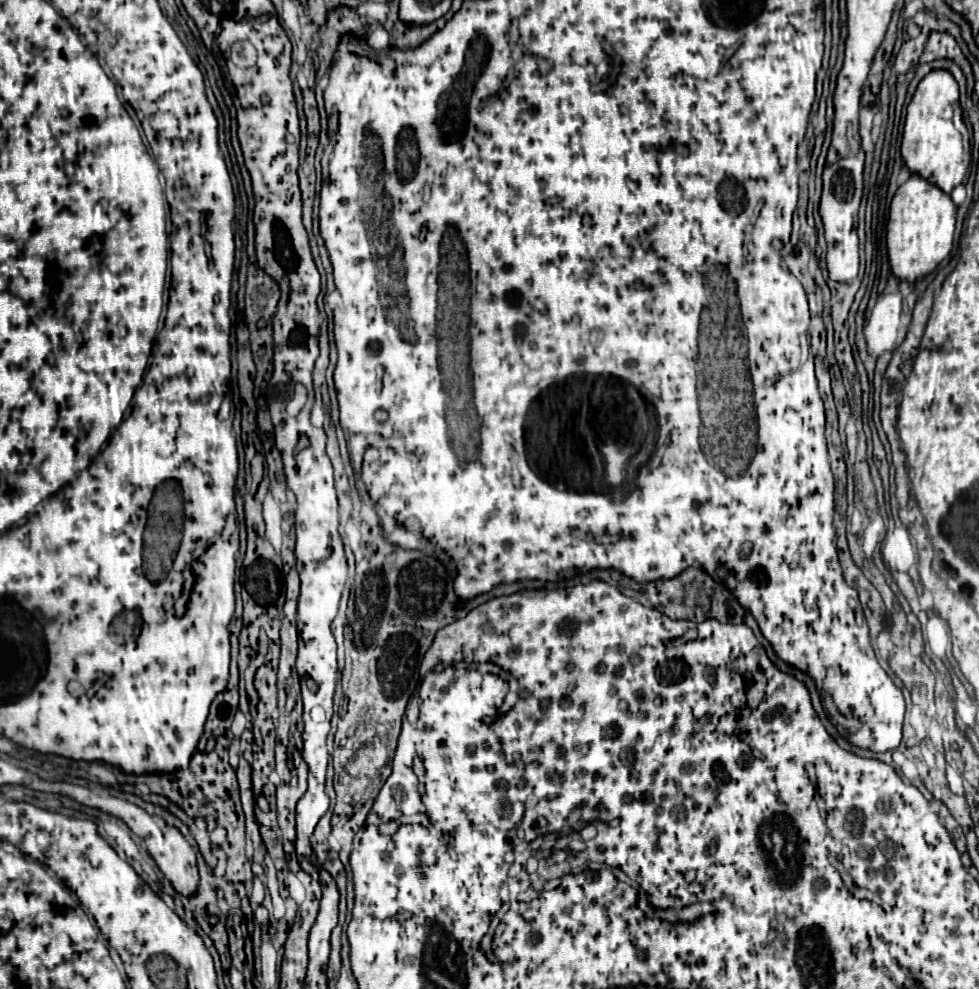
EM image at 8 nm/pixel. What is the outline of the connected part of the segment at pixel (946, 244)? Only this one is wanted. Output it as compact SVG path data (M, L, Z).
M912 175L904 185L898 187L890 205L886 243L894 275L898 279L908 279L914 283L918 277L934 271L938 263L952 251L954 225L956 205L952 197L920 175Z

